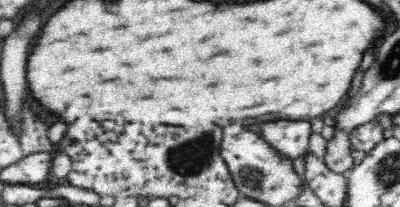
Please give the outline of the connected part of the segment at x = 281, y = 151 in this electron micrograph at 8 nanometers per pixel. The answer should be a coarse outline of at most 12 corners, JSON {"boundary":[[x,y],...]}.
{"boundary":[[309,120],[262,122],[260,137],[282,159],[309,150]]}

